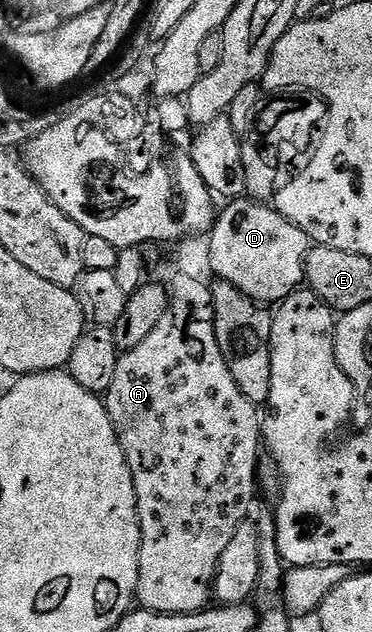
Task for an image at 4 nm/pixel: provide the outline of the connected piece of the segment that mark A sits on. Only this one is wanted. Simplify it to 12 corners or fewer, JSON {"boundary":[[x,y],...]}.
{"boundary":[[209,283],[121,352],[136,601],[199,613],[256,497],[262,413]]}

